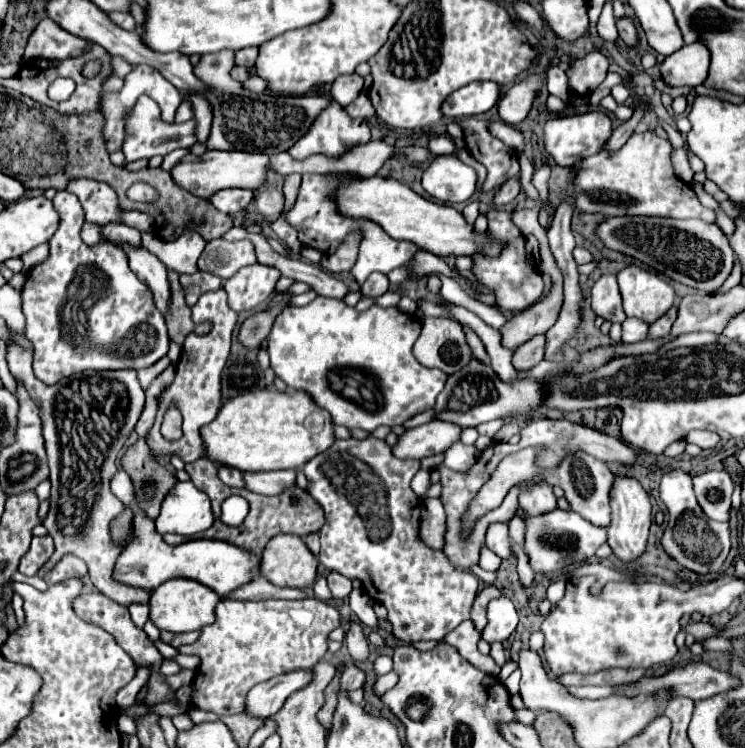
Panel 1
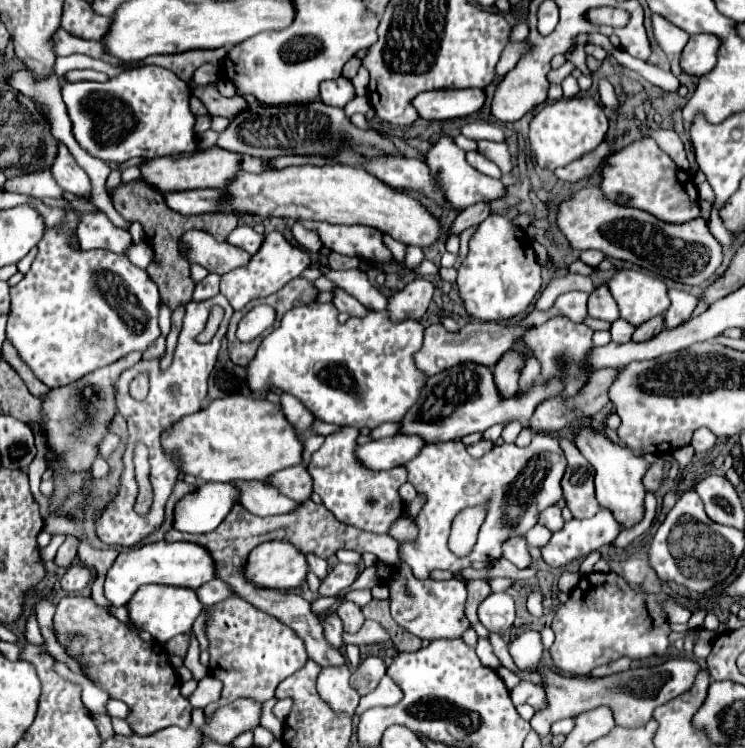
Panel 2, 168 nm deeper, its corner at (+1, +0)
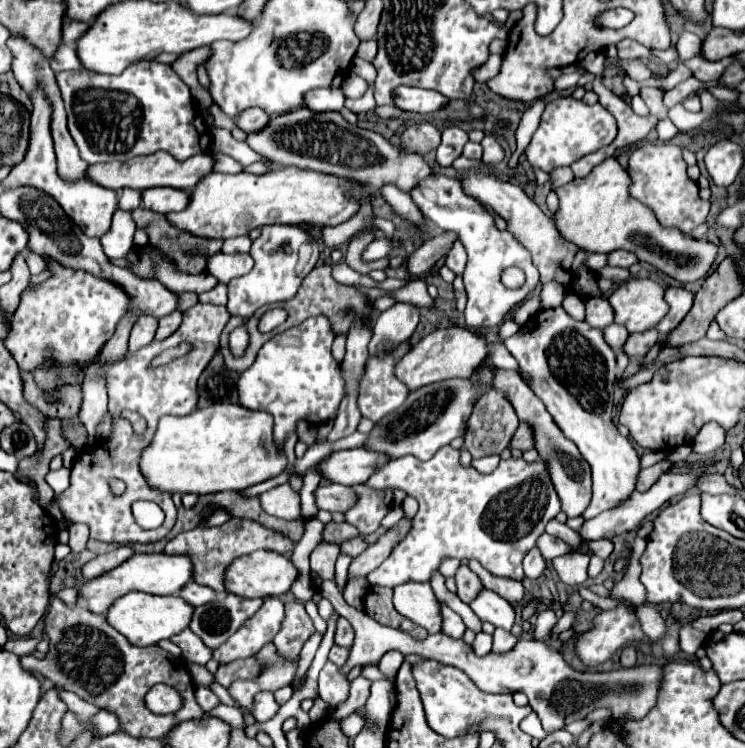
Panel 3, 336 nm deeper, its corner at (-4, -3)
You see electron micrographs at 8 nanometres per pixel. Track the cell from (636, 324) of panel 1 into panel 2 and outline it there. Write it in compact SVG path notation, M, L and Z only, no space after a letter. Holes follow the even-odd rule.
M618 318L616 322L612 322L612 328L610 328L610 334L612 334L612 340L618 342L618 344L626 344L632 340L632 334L634 334L634 326L630 326L630 322Z

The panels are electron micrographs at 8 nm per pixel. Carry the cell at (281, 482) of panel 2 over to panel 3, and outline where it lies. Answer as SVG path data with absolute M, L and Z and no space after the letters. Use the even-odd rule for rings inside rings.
M331 483L327 487L317 487L315 497L317 497L317 507L331 511L331 513L335 513L335 511L345 513L345 509L349 509L357 501L351 487L337 485L337 483Z

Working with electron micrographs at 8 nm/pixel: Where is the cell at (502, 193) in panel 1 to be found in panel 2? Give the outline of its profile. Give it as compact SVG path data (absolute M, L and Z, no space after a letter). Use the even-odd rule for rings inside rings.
M482 202L482 204L474 204L474 206L466 208L466 210L454 220L450 234L460 234L460 232L464 232L466 228L476 226L478 222L486 220L488 216L490 216L490 204L486 204L486 202Z

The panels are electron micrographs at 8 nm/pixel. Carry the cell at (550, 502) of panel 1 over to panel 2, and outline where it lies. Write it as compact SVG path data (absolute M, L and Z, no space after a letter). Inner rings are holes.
M548 506L546 510L542 510L540 514L540 520L538 520L542 526L546 526L548 530L560 530L564 526L564 520L562 520L562 514L560 514L560 508L558 506Z

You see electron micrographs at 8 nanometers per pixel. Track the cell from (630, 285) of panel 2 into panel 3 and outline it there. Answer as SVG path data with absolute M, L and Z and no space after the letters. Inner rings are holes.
M629 279L621 283L609 297L615 323L627 327L629 333L643 333L655 327L669 311L665 289L651 279Z

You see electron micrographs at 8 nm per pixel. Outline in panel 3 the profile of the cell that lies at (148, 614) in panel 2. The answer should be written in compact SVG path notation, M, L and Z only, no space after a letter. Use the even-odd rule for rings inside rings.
M131 591L123 597L119 597L119 601L115 601L115 605L111 605L111 609L107 609L105 613L109 625L113 625L121 635L127 637L127 641L131 645L139 645L139 647L149 647L149 645L157 645L163 639L169 639L177 633L181 633L183 629L187 629L191 617L193 617L193 607L179 599L179 597L157 597L157 595L149 595L149 593L139 593L139 591Z

